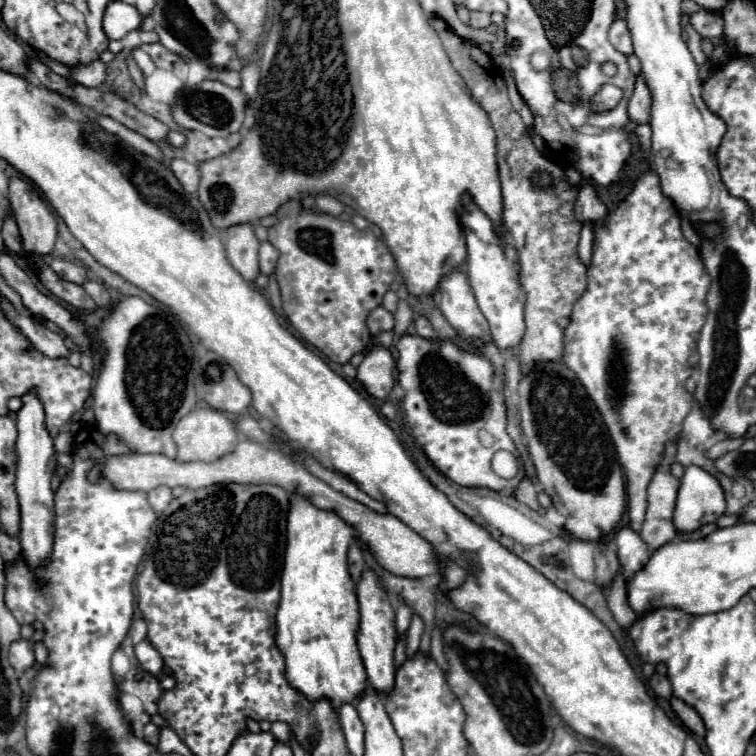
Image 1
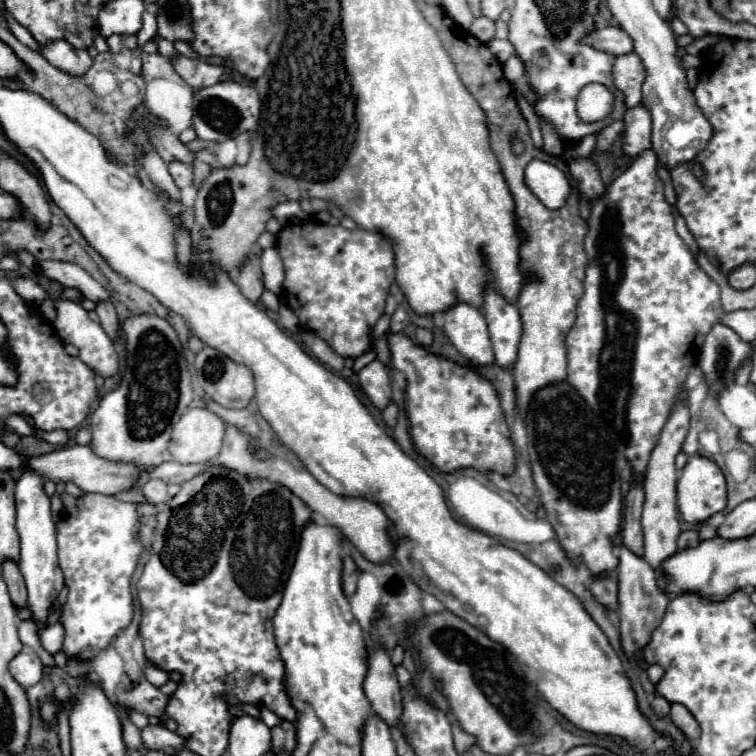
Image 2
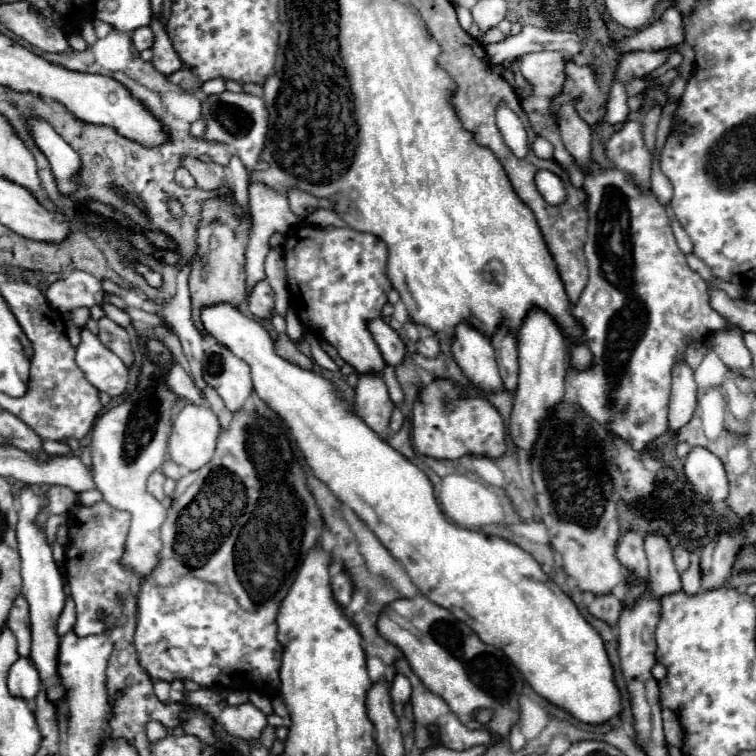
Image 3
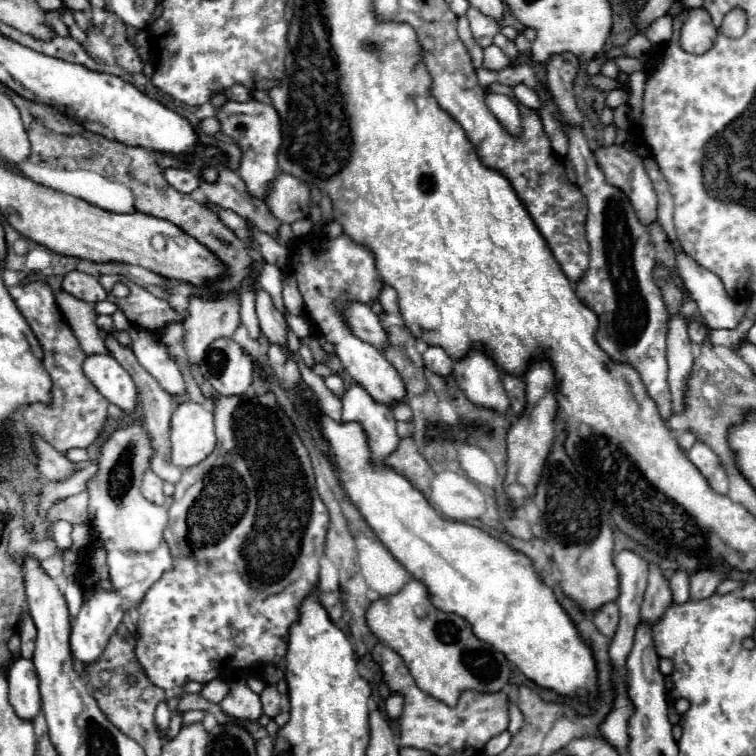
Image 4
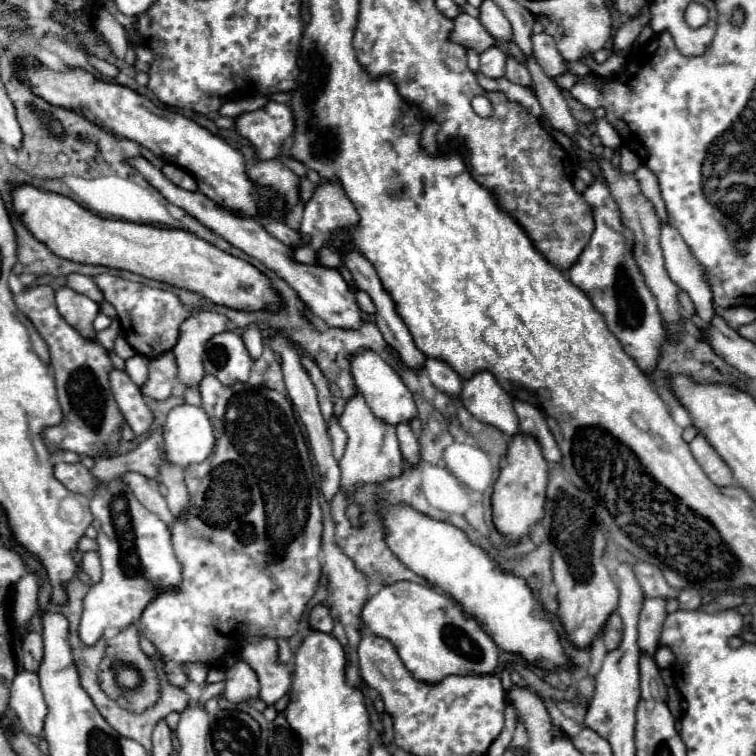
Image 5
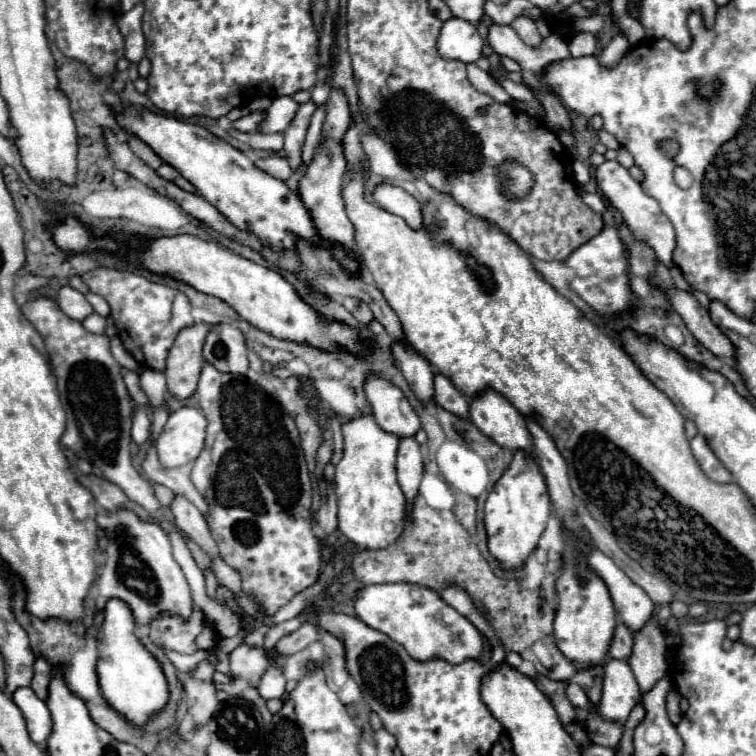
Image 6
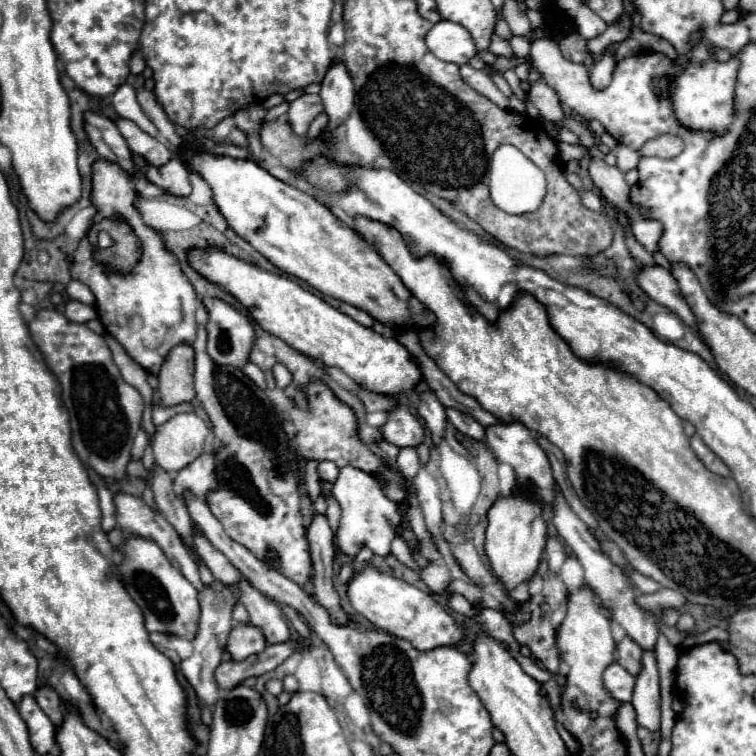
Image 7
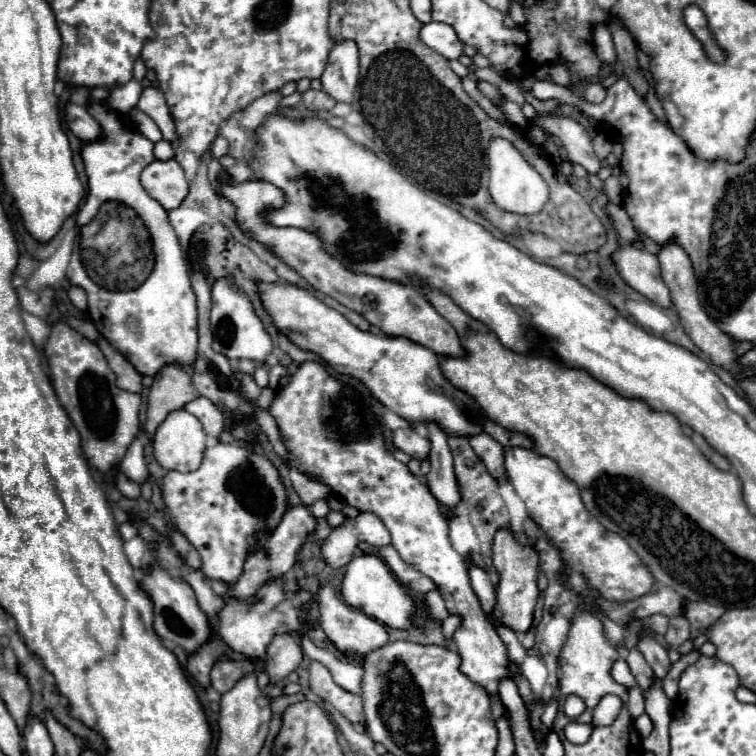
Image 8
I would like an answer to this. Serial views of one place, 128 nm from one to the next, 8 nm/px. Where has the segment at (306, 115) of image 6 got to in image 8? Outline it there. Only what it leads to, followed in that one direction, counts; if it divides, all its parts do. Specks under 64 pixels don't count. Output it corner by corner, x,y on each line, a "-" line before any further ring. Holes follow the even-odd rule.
308,90
304,96
302,96
302,104
306,110
332,110
336,100
330,98
328,94
320,92
320,90

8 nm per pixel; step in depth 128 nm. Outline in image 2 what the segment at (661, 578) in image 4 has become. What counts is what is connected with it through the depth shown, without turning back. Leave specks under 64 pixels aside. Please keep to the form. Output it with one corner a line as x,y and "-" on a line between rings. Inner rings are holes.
686,398
674,408
674,412
668,418
668,424
662,430
662,436
656,444
656,448
652,450
652,458
648,464
648,472
646,472
646,480
644,480
644,490
646,490
646,502
644,502
644,512
642,512
642,528
644,528
644,560
648,560
648,564
652,564
652,568
658,572
660,570
660,562
666,560
668,556
672,556
678,546
676,540
680,536
680,520
678,520
678,512
676,512
676,466
674,460
686,440
688,434
688,426
690,426
690,416
688,416
688,404

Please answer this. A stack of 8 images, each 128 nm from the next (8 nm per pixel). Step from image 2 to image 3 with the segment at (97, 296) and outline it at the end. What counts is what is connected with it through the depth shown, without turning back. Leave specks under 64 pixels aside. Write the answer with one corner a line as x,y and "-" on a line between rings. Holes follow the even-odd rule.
104,300
102,304
102,310
104,310
104,314
110,318
110,320
114,320
116,324
120,324
120,326
128,326
132,320
128,318
128,314
126,312
122,312
120,308
116,308
116,306
112,306
108,300

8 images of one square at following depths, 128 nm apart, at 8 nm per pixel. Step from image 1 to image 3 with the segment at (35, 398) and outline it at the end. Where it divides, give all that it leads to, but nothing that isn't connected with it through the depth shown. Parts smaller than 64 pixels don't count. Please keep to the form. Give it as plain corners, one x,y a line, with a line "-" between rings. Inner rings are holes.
22,488
20,496
20,510
18,510
18,524
16,524
16,536
18,536
18,548
20,548
20,558
22,558
22,594
30,604
30,628
32,628
32,654
30,658
34,660
40,678
44,680
44,688
48,694
48,700
52,700
56,706
60,704
64,696
64,688
60,684
60,678
56,674
56,654
58,654
58,644
60,638
56,634
56,622
58,616
64,608
64,580
62,574
52,558
52,546
46,538
46,530
38,526
36,518
42,512
42,498
30,488

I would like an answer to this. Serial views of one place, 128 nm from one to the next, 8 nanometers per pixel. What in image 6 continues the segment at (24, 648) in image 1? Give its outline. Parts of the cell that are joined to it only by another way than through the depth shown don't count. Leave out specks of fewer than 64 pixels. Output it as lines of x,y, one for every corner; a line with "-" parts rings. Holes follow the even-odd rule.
18,688
12,694
14,704
20,708
20,712
26,718
26,726
28,726
28,734
36,744
46,742
46,738
50,736
52,730
52,720
50,720
50,710
46,708
46,702
40,700
36,696
36,692
32,692
32,688

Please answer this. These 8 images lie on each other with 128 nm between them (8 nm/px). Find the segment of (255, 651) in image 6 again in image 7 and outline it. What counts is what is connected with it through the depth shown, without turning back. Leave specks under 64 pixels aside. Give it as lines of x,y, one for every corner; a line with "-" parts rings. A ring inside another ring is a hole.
242,624
238,628
232,628
230,636
228,636
228,646
226,650
230,652
234,662
242,662
248,656
260,654
266,648
266,640
264,634
260,632
260,628
252,626
252,624

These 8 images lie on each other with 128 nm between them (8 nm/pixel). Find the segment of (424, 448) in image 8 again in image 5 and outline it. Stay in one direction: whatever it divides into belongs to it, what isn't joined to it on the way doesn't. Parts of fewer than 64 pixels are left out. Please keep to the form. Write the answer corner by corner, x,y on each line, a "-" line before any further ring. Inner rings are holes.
360,352
360,356
352,356
352,378
356,382
356,390
364,396
366,404
386,424
410,422
410,418
416,416
416,404
412,392
404,386
404,382
392,370
392,366
384,362
380,356
376,356
376,352

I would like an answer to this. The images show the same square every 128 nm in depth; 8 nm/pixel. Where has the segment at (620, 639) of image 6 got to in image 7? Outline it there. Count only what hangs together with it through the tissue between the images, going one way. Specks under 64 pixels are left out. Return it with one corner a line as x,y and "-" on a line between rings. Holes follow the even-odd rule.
624,636
622,642
618,642
616,662
620,666
624,666
632,676
636,676
640,672
640,656
642,656
642,648
632,638

